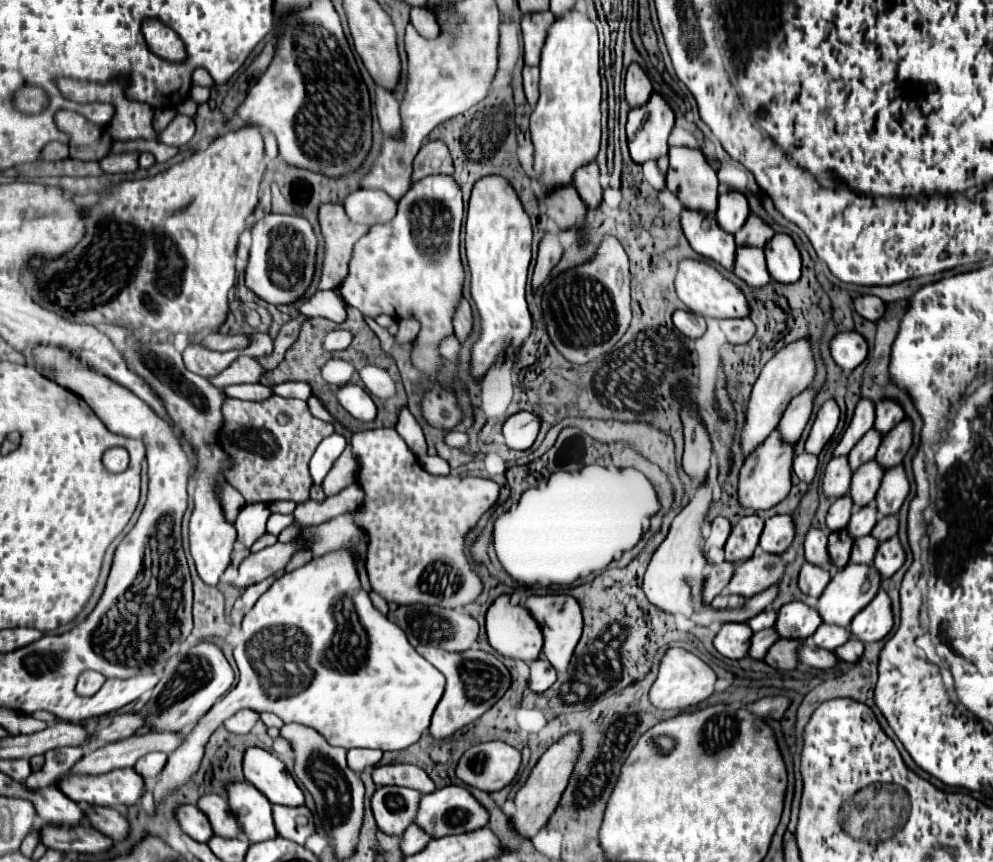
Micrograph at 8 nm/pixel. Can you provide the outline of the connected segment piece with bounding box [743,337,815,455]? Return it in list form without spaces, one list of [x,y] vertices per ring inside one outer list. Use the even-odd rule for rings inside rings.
[[[809,337],[797,339],[775,353],[775,357],[763,367],[753,387],[753,393],[751,393],[751,401],[747,407],[747,421],[743,429],[743,453],[745,455],[749,455],[759,443],[765,441],[765,437],[779,425],[779,419],[783,411],[787,409],[789,401],[801,391],[805,391],[813,383],[813,379],[815,379],[815,359],[813,359]]]

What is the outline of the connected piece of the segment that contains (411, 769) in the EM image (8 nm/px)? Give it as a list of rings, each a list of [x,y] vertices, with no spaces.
[[[383,765],[375,767],[373,771],[373,781],[377,787],[383,785],[401,785],[401,787],[411,787],[421,793],[431,793],[435,791],[435,783],[429,779],[429,775],[417,767],[417,765]]]

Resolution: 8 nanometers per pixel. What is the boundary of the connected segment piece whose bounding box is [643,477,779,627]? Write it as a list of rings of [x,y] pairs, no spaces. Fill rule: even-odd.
[[[707,477],[697,487],[697,491],[695,491],[693,499],[689,501],[689,505],[675,517],[667,539],[653,553],[653,559],[651,559],[651,563],[649,563],[647,571],[645,571],[645,577],[643,577],[643,591],[645,591],[645,597],[649,599],[651,605],[655,605],[661,611],[671,613],[671,615],[681,613],[687,619],[691,619],[691,621],[695,621],[697,625],[703,625],[703,627],[707,627],[707,625],[711,625],[715,621],[719,621],[719,623],[729,623],[729,621],[745,623],[745,621],[749,621],[751,617],[755,617],[757,613],[765,611],[771,605],[771,601],[777,597],[779,587],[773,585],[767,591],[747,599],[741,609],[715,611],[711,605],[703,603],[703,579],[707,575],[707,559],[705,559],[703,547],[699,543],[703,539],[701,525],[703,525],[705,515],[709,511],[711,499],[713,499],[713,493],[711,493],[711,485],[709,485],[709,477]]]

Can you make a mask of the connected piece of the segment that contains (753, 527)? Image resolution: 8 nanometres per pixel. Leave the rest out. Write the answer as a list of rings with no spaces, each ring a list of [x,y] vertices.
[[[759,515],[743,517],[731,531],[725,543],[725,559],[731,563],[747,561],[755,547],[759,545],[759,535],[763,531],[763,519]]]

